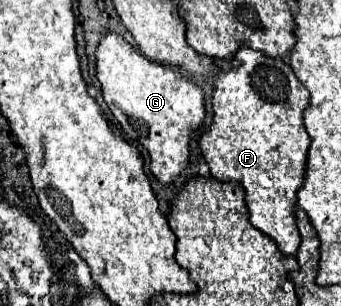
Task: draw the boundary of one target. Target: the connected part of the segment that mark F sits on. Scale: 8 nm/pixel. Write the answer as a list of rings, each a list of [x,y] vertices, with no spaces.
[[[242,46],[232,60],[218,60],[220,74],[214,80],[214,120],[206,134],[200,138],[200,150],[216,180],[238,182],[246,190],[246,202],[250,208],[250,222],[260,232],[268,234],[284,256],[294,256],[300,246],[300,234],[296,226],[296,202],[298,190],[306,176],[306,160],[310,134],[304,126],[304,110],[310,102],[310,92],[300,86],[292,68],[274,58],[266,58],[260,52]]]

